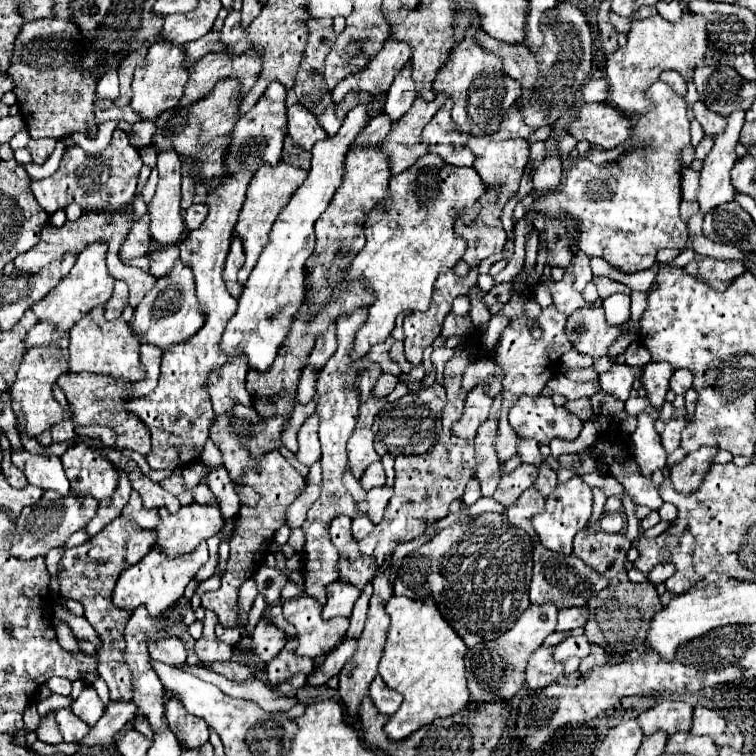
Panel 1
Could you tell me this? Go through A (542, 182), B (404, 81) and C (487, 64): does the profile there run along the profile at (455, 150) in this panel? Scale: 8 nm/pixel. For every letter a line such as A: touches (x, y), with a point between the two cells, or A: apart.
A: apart
B: apart
C: touches (453, 120)

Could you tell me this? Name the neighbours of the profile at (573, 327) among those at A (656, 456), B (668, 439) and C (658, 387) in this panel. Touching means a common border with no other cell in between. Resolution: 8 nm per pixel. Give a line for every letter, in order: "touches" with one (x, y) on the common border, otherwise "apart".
A: apart
B: apart
C: apart

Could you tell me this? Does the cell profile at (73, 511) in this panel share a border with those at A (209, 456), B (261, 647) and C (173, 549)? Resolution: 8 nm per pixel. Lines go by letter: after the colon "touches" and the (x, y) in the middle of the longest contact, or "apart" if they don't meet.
A: apart
B: apart
C: apart

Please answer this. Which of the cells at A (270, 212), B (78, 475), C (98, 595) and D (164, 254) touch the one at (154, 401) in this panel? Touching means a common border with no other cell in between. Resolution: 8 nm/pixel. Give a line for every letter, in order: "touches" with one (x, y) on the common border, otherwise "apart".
A: touches (247, 188)
B: apart
C: apart
D: touches (179, 251)

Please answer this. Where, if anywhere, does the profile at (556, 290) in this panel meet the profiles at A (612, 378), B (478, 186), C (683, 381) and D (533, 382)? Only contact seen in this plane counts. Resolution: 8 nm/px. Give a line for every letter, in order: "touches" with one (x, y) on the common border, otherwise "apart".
A: apart
B: apart
C: apart
D: touches (559, 310)

